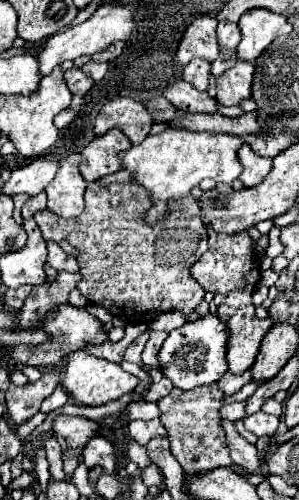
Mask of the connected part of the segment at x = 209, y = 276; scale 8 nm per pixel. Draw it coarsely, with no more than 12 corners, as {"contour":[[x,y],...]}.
{"contour":[[247,232],[209,234],[191,274],[229,326],[229,372],[253,366],[273,326],[251,296],[261,280]]}

